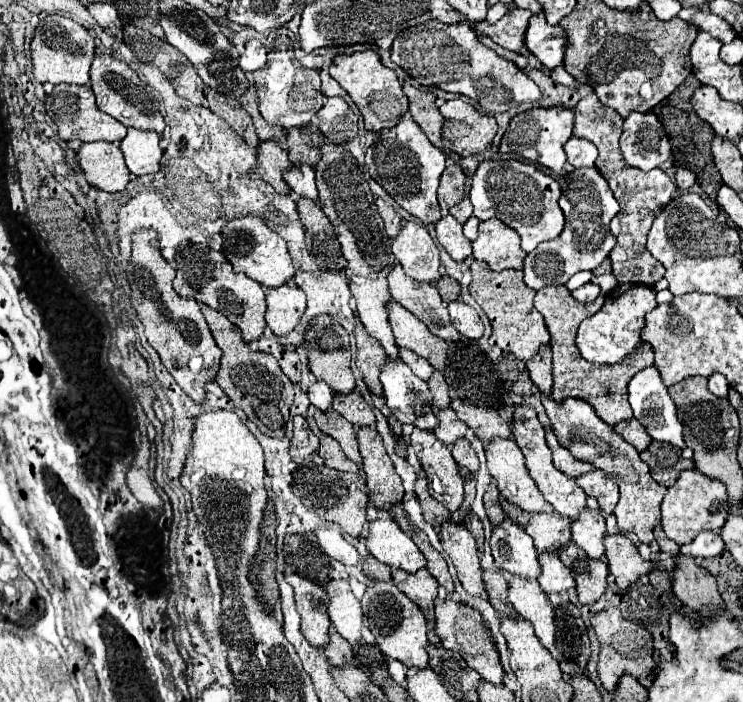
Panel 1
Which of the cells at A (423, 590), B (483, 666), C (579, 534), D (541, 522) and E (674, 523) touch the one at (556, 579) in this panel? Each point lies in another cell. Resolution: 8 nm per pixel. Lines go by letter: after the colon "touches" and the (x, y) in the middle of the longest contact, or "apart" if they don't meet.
A: apart
B: apart
C: apart
D: touches (549, 553)
E: apart

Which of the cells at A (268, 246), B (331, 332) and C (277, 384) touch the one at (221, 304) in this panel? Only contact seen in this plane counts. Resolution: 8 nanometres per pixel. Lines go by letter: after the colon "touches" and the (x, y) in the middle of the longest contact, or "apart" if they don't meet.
A: touches (242, 272)
B: apart
C: touches (228, 320)

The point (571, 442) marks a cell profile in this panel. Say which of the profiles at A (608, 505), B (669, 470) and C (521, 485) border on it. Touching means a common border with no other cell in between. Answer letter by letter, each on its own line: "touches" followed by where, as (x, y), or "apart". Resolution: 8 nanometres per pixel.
A: touches (616, 484)
B: touches (650, 472)
C: apart

